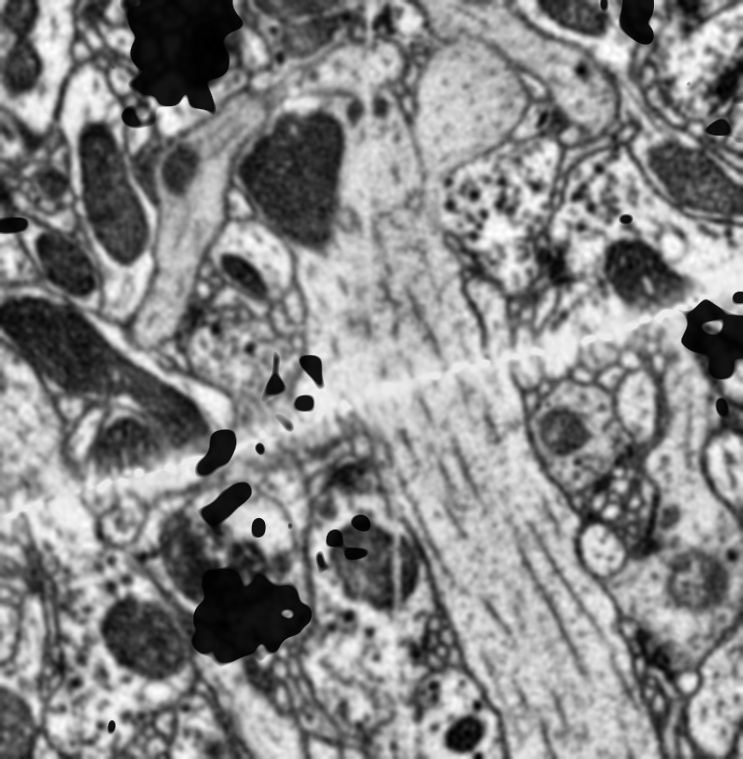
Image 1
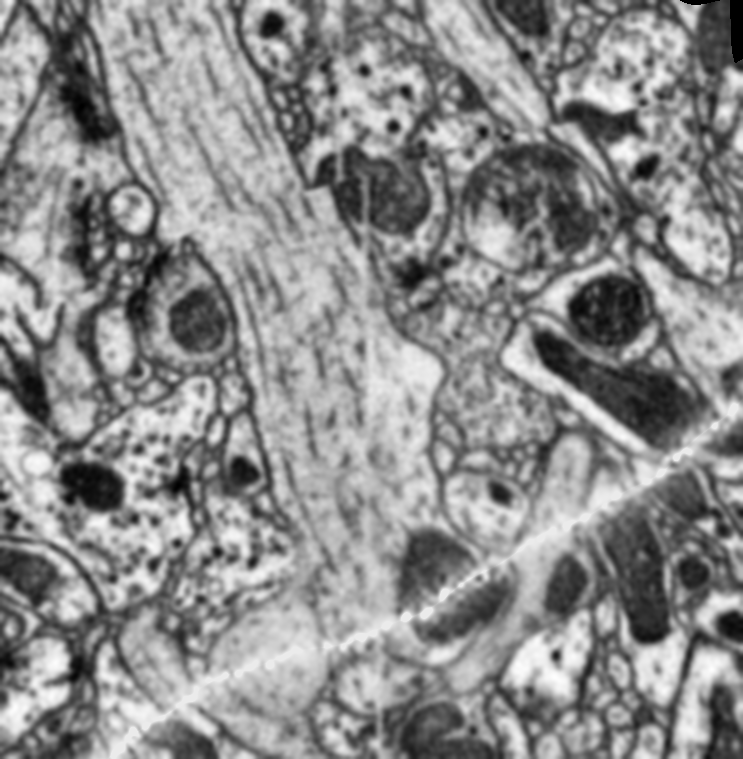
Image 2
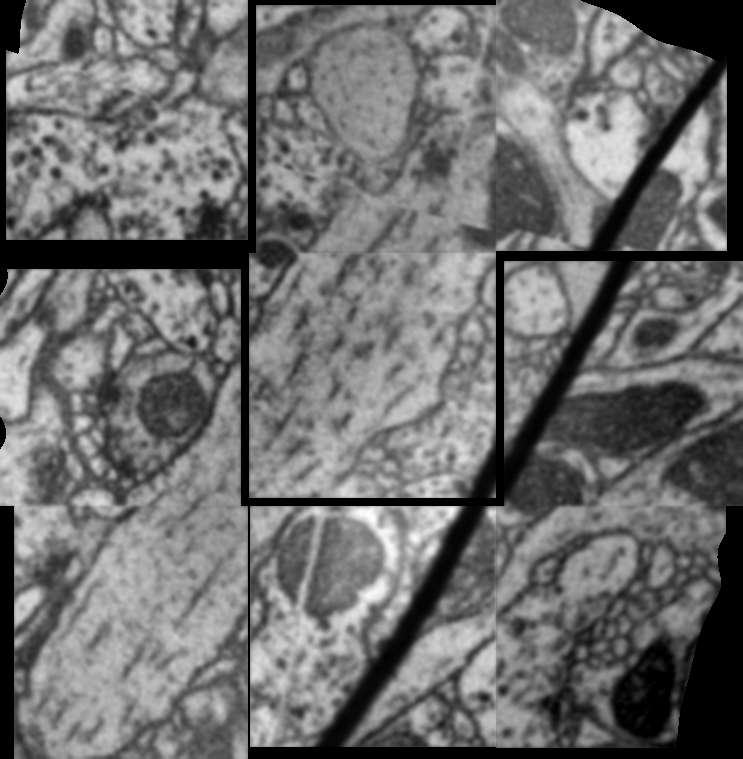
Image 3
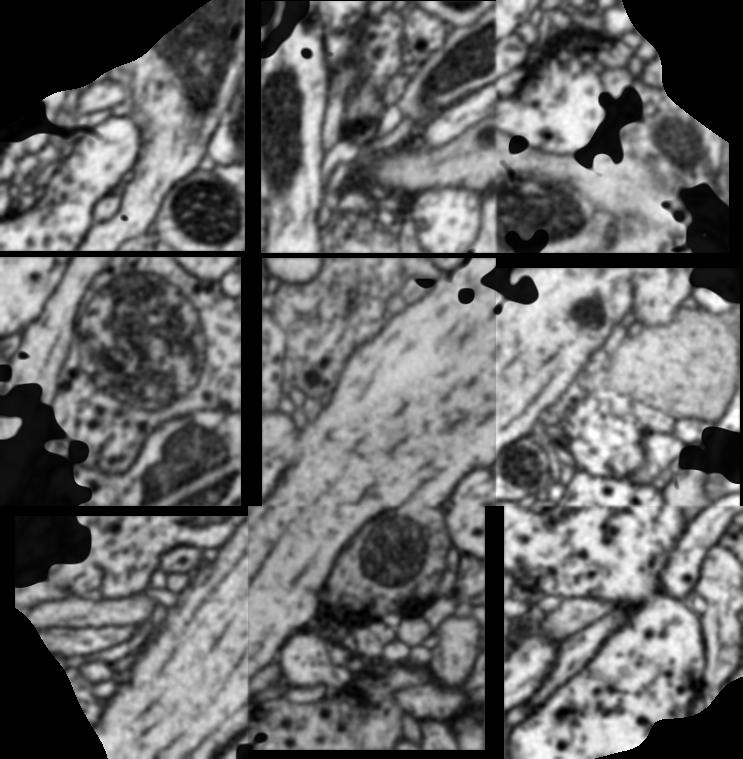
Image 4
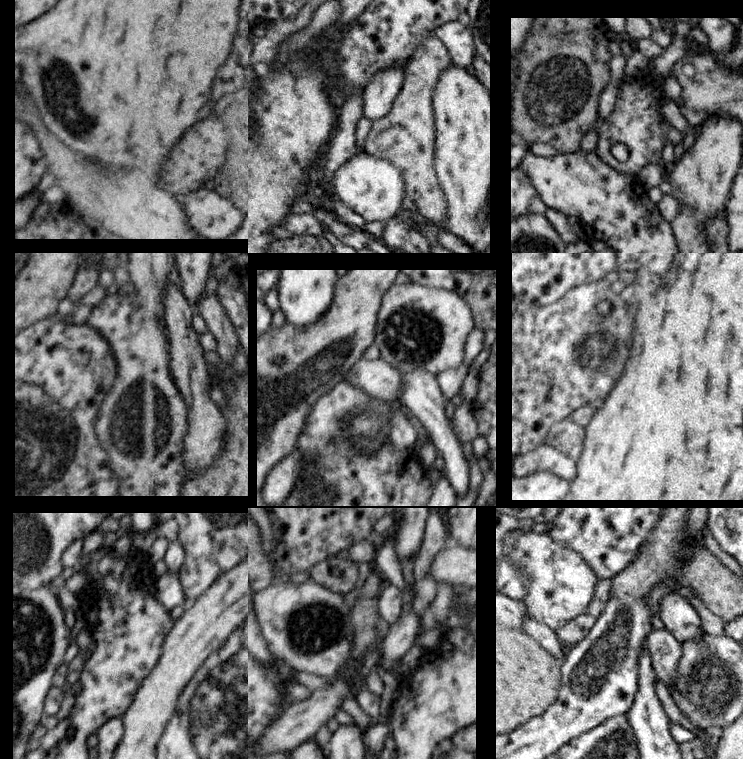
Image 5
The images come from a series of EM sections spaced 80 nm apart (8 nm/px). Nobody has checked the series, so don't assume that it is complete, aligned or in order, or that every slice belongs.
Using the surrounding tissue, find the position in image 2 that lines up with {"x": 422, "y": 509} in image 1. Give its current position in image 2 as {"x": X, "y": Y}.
{"x": 338, "y": 246}

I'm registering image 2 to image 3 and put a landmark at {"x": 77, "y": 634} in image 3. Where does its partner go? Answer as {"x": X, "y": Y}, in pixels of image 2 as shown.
{"x": 128, "y": 63}

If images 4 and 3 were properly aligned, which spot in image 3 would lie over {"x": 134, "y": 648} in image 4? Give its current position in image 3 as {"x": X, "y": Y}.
{"x": 188, "y": 686}

